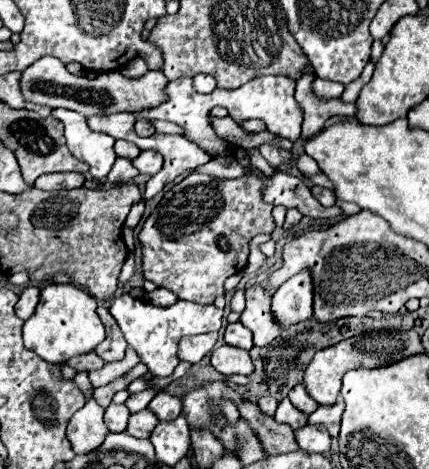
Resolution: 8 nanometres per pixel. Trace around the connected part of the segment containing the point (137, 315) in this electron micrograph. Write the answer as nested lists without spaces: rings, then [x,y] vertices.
[[[128,293],[112,299],[110,313],[120,325],[124,339],[132,345],[142,363],[148,365],[148,371],[156,377],[170,377],[178,365],[178,341],[186,335],[208,333],[210,329],[220,329],[222,309],[214,305],[198,305],[192,301],[176,301],[172,307],[156,307],[148,301],[134,299]]]

